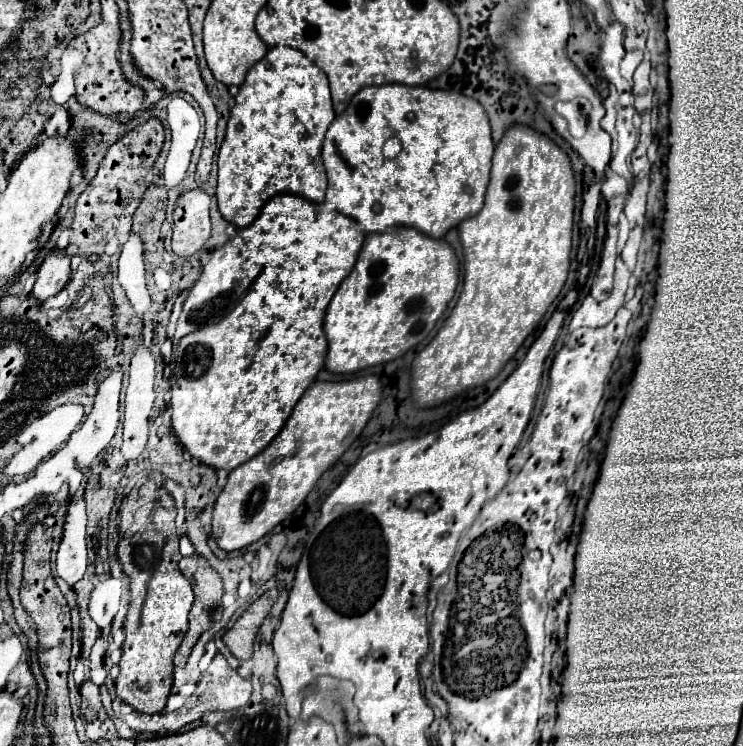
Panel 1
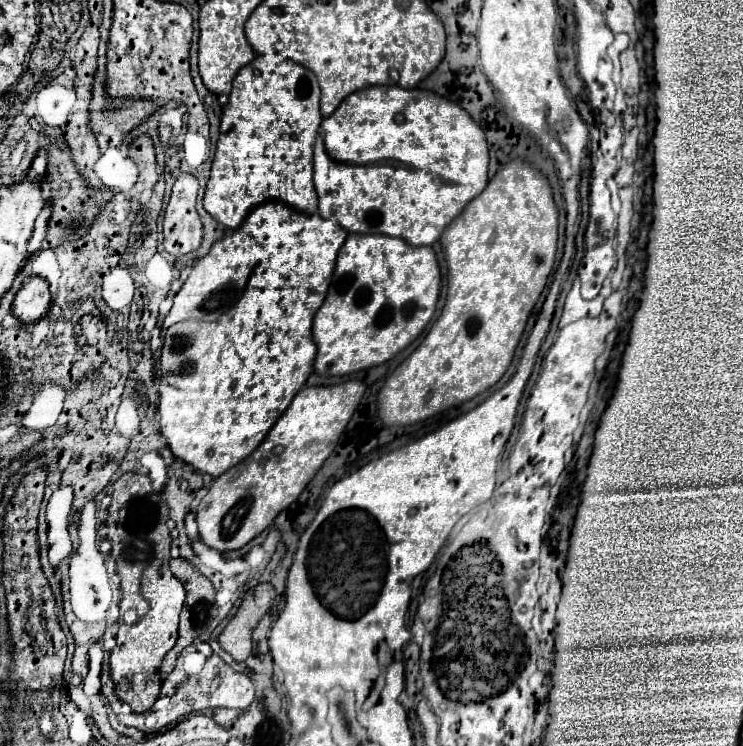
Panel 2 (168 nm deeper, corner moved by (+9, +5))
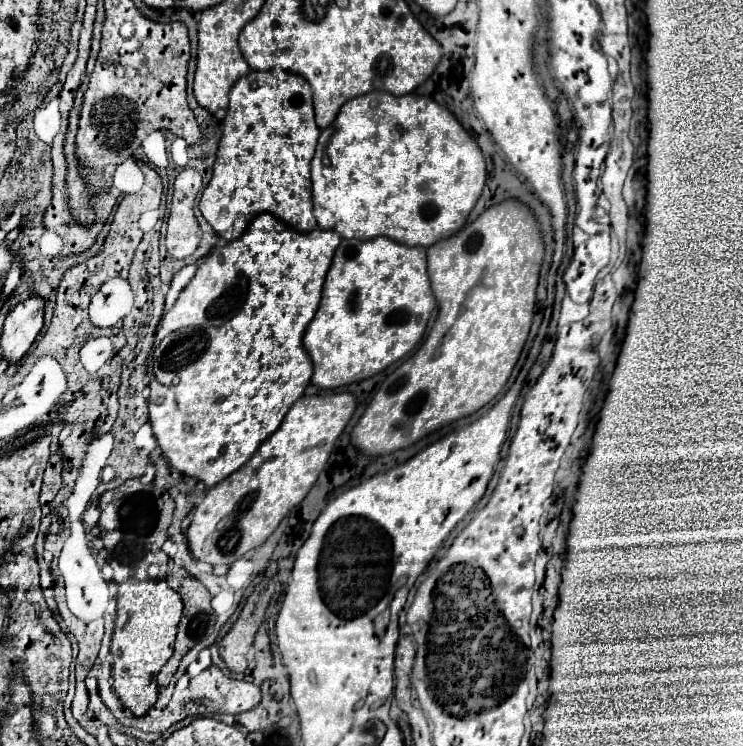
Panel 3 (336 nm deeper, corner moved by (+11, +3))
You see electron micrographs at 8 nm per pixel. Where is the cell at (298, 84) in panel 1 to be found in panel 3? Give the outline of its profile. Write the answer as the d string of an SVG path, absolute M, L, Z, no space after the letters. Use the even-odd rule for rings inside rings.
M250 71L246 77L238 79L230 91L230 107L224 117L214 175L200 199L200 211L212 225L212 229L226 241L234 241L252 223L252 217L258 217L260 213L272 213L274 217L302 233L316 229L310 193L310 163L318 135L320 129L314 121L312 87L304 77L294 73L276 75L276 71Z

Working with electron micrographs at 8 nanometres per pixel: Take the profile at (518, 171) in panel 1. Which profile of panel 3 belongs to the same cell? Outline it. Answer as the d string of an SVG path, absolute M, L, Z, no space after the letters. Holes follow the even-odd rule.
M502 201L486 209L460 233L442 239L428 249L428 275L438 305L438 317L420 351L388 375L358 425L352 429L350 443L362 455L374 457L406 449L428 433L476 413L502 391L522 353L532 325L542 257L544 243L538 223L530 209L518 201Z

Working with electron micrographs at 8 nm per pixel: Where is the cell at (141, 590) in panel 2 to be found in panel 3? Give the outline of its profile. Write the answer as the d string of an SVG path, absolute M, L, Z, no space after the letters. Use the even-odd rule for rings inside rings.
M100 537L104 541L104 549L108 551L108 563L114 569L114 583L118 585L118 619L112 635L112 677L114 691L120 697L122 705L130 709L136 717L144 715L150 707L154 707L158 699L156 675L166 665L166 661L174 653L174 639L178 633L178 621L182 617L182 599L168 587L166 563L168 555L162 551L162 543L168 537Z

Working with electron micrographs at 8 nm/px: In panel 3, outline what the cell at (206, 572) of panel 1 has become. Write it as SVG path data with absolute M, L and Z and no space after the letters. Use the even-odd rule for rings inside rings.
M194 577L168 579L168 585L184 601L184 615L182 615L182 621L178 625L174 655L158 673L158 685L160 687L166 687L170 683L172 675L178 669L180 659L202 639L202 635L208 631L208 627L214 625L214 619L216 619L216 615L210 607L212 595L208 593L208 589L198 579L194 579Z

